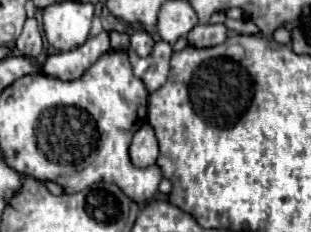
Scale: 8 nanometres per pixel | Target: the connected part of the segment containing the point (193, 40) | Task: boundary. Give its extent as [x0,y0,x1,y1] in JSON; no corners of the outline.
[187,24,227,48]

